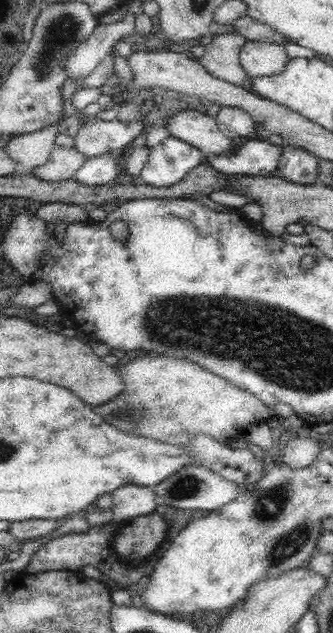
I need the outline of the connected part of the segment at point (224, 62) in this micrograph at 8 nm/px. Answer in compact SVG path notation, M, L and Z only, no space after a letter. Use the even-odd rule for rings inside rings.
M239 34L215 35L210 44L205 45L205 51L198 62L213 76L242 86L247 79L239 59L241 46L248 39Z

